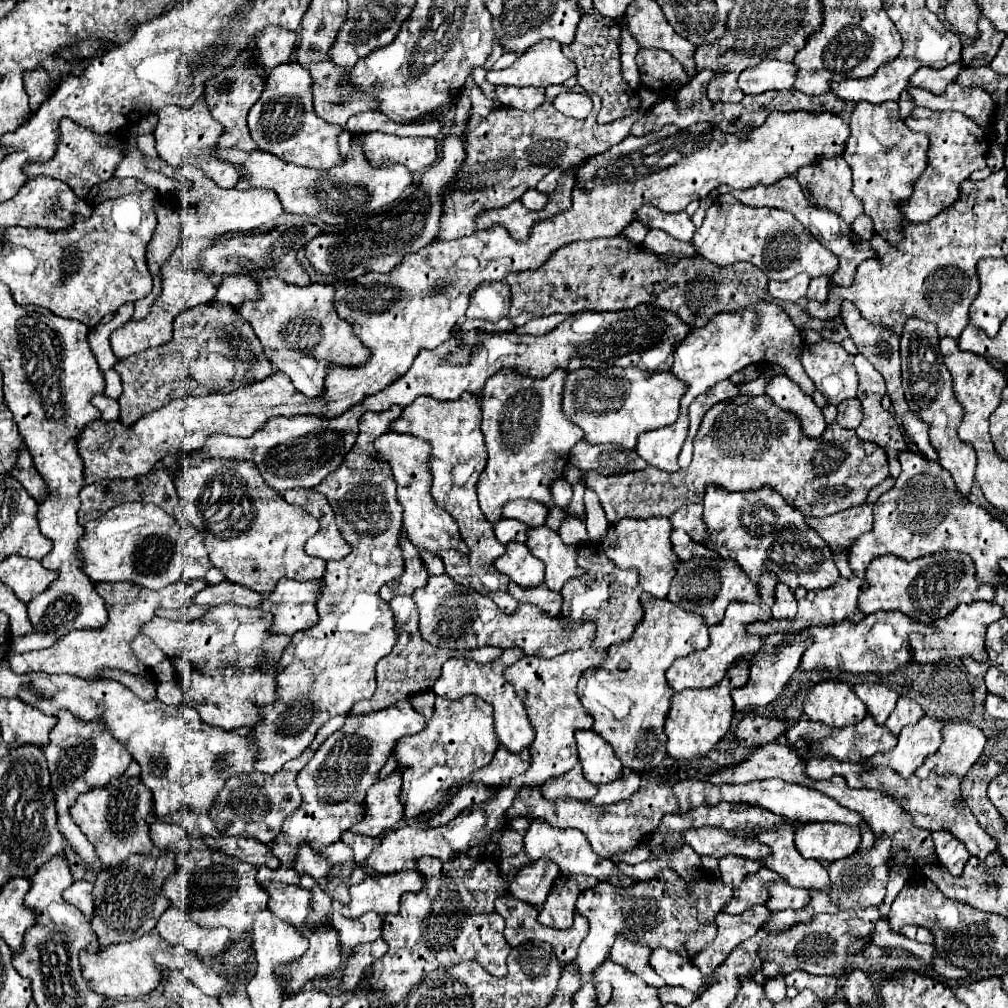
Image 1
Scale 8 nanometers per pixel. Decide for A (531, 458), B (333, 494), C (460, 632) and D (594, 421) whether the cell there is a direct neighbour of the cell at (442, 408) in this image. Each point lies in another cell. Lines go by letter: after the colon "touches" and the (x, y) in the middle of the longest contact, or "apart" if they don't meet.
A: touches (484, 466)
B: touches (395, 419)
C: touches (482, 594)
D: apart

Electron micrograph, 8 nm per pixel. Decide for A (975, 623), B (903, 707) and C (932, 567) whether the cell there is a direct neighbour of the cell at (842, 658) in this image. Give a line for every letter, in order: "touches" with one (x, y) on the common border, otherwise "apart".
A: touches (909, 646)
B: apart
C: touches (898, 611)

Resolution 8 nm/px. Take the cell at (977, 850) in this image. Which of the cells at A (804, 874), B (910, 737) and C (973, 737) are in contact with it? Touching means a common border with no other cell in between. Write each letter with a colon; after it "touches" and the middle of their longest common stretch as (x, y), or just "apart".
A: apart
B: touches (889, 768)
C: touches (938, 773)

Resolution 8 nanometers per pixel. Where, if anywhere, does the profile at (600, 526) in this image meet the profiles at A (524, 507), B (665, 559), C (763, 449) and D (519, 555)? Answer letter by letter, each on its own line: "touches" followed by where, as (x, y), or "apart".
A: apart
B: touches (606, 533)
C: touches (599, 503)
D: apart

